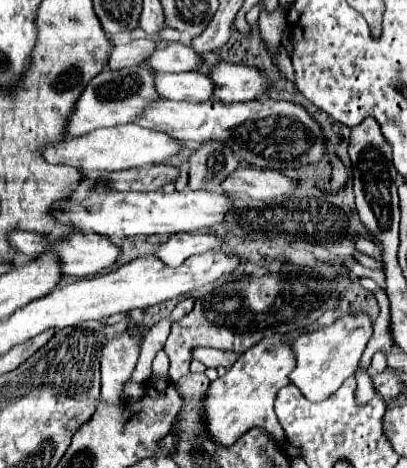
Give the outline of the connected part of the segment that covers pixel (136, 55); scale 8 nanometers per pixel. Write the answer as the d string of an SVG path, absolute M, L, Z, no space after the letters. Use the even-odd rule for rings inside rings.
M135 39L129 45L115 45L111 59L109 59L109 67L123 69L123 67L145 63L145 55L149 55L153 47L159 47L159 43L153 39Z

